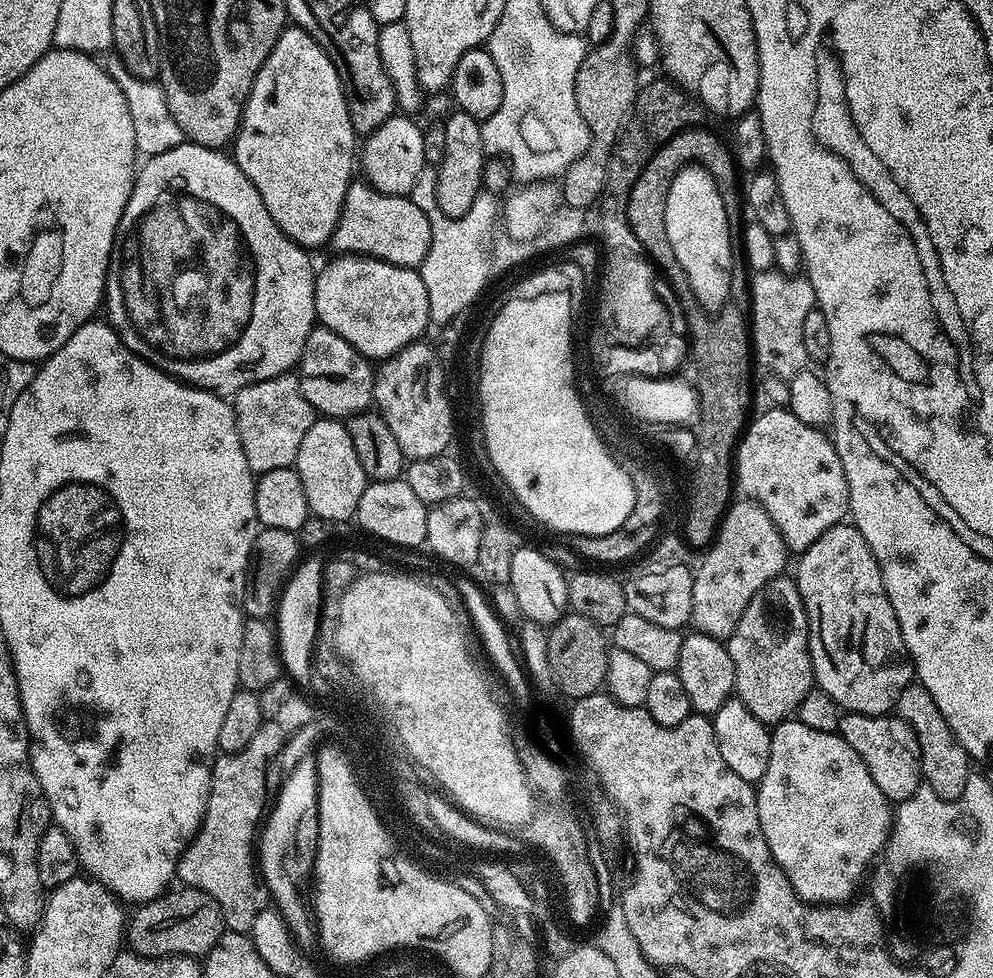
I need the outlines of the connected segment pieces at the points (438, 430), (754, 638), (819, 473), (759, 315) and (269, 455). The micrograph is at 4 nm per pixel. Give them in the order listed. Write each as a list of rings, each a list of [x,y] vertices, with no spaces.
[[[413,342],[389,356],[375,369],[373,382],[374,404],[378,414],[384,419],[386,426],[390,426],[398,446],[402,446],[408,460],[443,456],[449,451],[448,443],[452,440],[452,404],[448,401],[448,388],[444,385],[446,368],[435,347],[431,343],[424,343]]]
[[[781,574],[772,580],[746,606],[734,634],[727,641],[728,653],[734,662],[735,695],[762,723],[775,726],[795,713],[797,705],[814,687],[812,659],[808,649],[808,619],[798,586],[791,575]]]
[[[769,407],[769,412],[764,412],[756,421],[753,419],[751,423],[745,427],[734,453],[734,476],[738,481],[740,488],[745,497],[749,500],[757,500],[762,507],[770,514],[770,518],[784,538],[785,544],[793,553],[799,554],[806,551],[814,542],[818,542],[818,538],[822,538],[822,534],[826,534],[826,530],[830,530],[835,524],[841,523],[849,515],[848,510],[848,483],[846,482],[846,470],[842,470],[842,462],[836,453],[835,443],[827,435],[823,436],[824,432],[819,427],[812,427],[805,422],[799,421],[795,415],[789,411],[787,407]]]
[[[777,268],[757,272],[750,280],[750,338],[754,360],[769,375],[789,380],[795,377],[809,363],[809,356],[803,338],[804,322],[808,312],[815,309],[816,295],[805,275],[783,273]]]
[[[296,374],[275,376],[246,386],[234,397],[236,425],[242,438],[242,450],[253,473],[282,470],[295,465],[298,446],[306,438],[306,430],[318,419],[318,413],[300,393],[300,379]]]

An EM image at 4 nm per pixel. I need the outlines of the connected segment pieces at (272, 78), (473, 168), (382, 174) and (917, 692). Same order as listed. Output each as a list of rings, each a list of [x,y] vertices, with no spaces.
[[[295,26],[285,27],[274,46],[274,50],[270,50],[266,62],[262,62],[262,66],[252,83],[248,101],[244,104],[244,117],[240,120],[240,128],[236,131],[235,148],[236,165],[240,167],[242,174],[246,174],[246,178],[250,178],[250,182],[256,187],[258,194],[262,194],[262,203],[265,204],[266,210],[270,210],[270,218],[274,218],[274,222],[282,230],[282,234],[289,236],[295,244],[299,244],[305,250],[313,250],[312,248],[318,247],[319,244],[327,245],[338,226],[338,218],[342,214],[342,202],[346,198],[346,190],[354,183],[352,167],[355,164],[357,167],[358,164],[358,137],[350,122],[348,97],[344,82],[340,79],[338,70],[332,59],[326,54],[326,50],[322,50],[322,46],[318,46],[318,42],[314,42],[314,38],[310,34],[306,34],[306,30]]]
[[[452,110],[448,121],[442,124],[446,134],[446,154],[436,168],[436,201],[438,206],[450,218],[458,218],[474,206],[474,198],[485,187],[484,160],[486,153],[482,142],[481,121],[475,120],[470,114]]]
[[[394,114],[378,130],[371,132],[362,144],[362,168],[367,183],[382,194],[411,197],[418,174],[426,167],[424,163],[424,132],[408,114]]]
[[[918,682],[910,683],[902,694],[898,694],[895,715],[905,720],[910,730],[916,735],[920,747],[920,774],[923,783],[937,794],[959,794],[966,790],[966,782],[970,775],[970,757],[968,751],[954,738],[950,726],[946,726],[946,718],[934,706],[934,698],[930,698],[930,690],[926,690]]]

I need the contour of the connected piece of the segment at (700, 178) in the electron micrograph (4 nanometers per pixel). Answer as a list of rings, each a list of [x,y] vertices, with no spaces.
[[[696,162],[681,168],[666,194],[664,221],[670,250],[674,250],[674,258],[678,258],[678,266],[682,266],[696,300],[705,310],[714,310],[729,303],[734,225],[728,220],[728,206],[721,185],[717,177],[715,180],[708,172],[711,171],[707,167]]]

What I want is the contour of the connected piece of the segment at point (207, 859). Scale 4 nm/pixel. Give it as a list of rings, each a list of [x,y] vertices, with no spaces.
[[[265,720],[260,725],[258,734],[254,734],[254,738],[250,738],[250,742],[246,742],[242,750],[226,752],[213,759],[212,785],[208,791],[208,805],[204,811],[204,821],[201,822],[195,836],[187,841],[185,850],[180,855],[179,862],[176,863],[176,876],[179,883],[210,894],[210,898],[218,902],[222,910],[224,927],[230,932],[251,933],[254,918],[258,918],[258,914],[270,904],[268,887],[264,884],[263,875],[258,867],[258,829],[265,819],[266,805],[270,800],[268,763],[276,755],[281,755],[285,741],[286,733],[282,730],[282,726]]]

